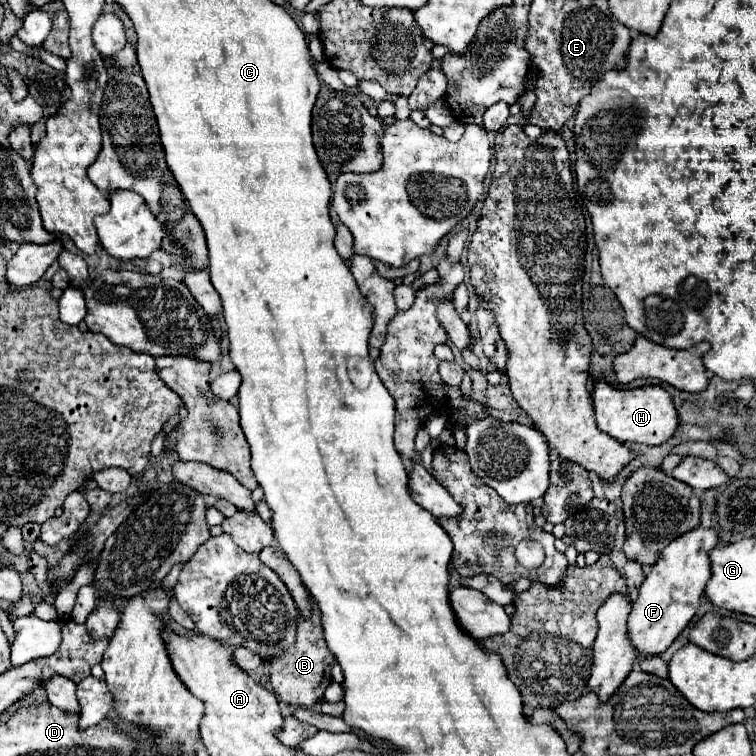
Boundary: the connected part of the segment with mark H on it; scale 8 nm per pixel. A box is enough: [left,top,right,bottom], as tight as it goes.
[592,378,678,446]

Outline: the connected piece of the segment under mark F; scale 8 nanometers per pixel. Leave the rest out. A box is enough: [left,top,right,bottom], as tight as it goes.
[628,528,718,656]

